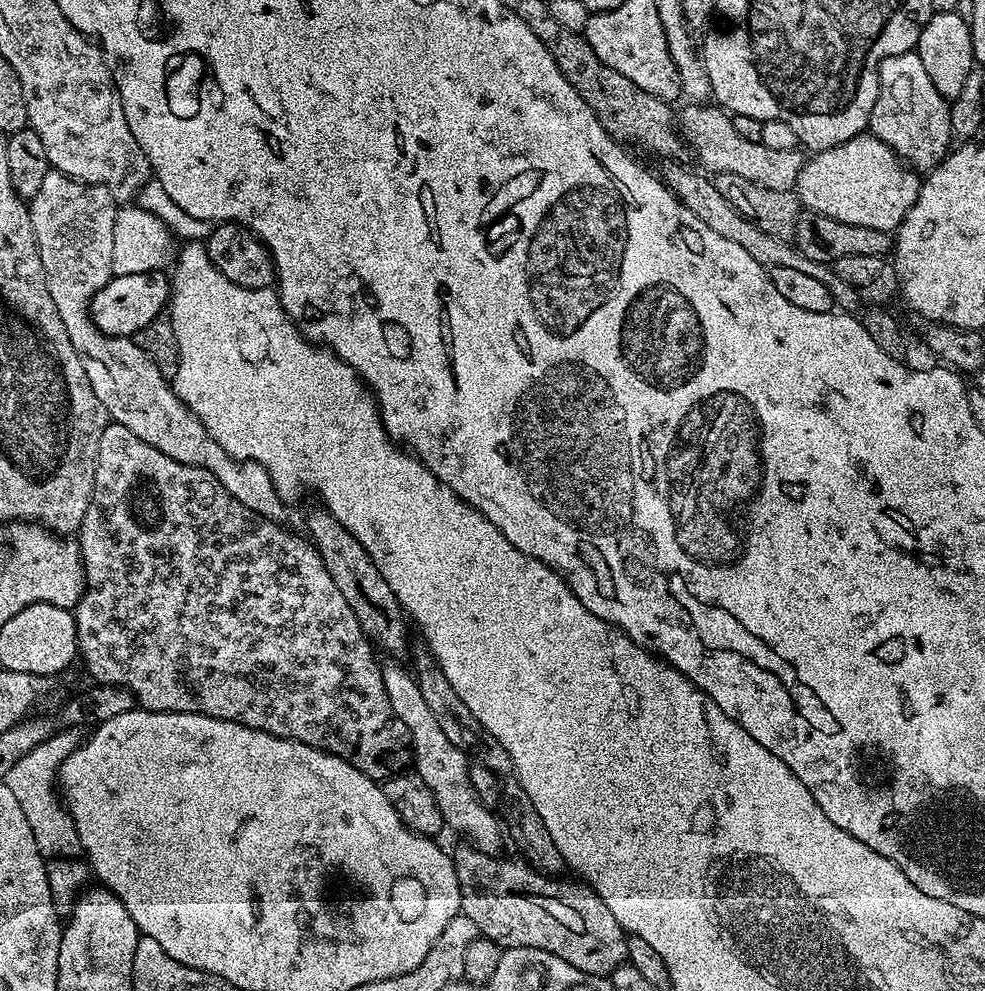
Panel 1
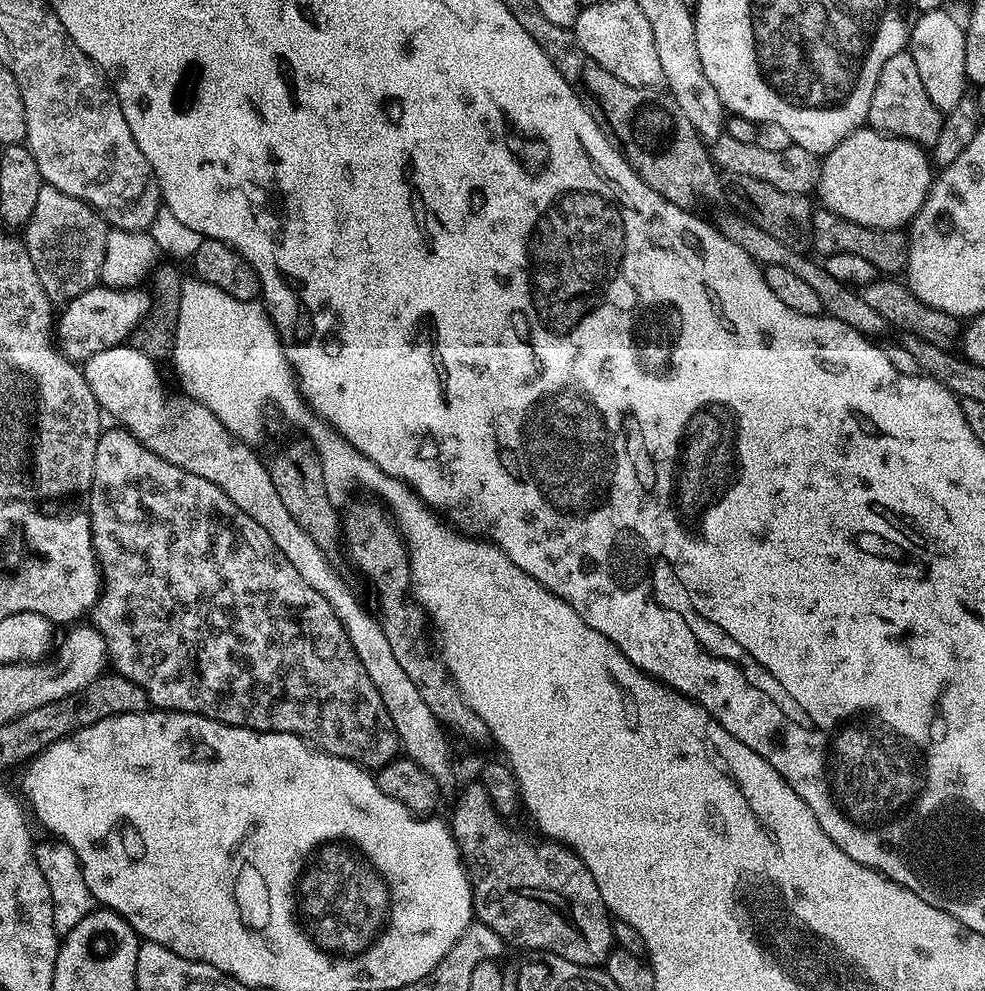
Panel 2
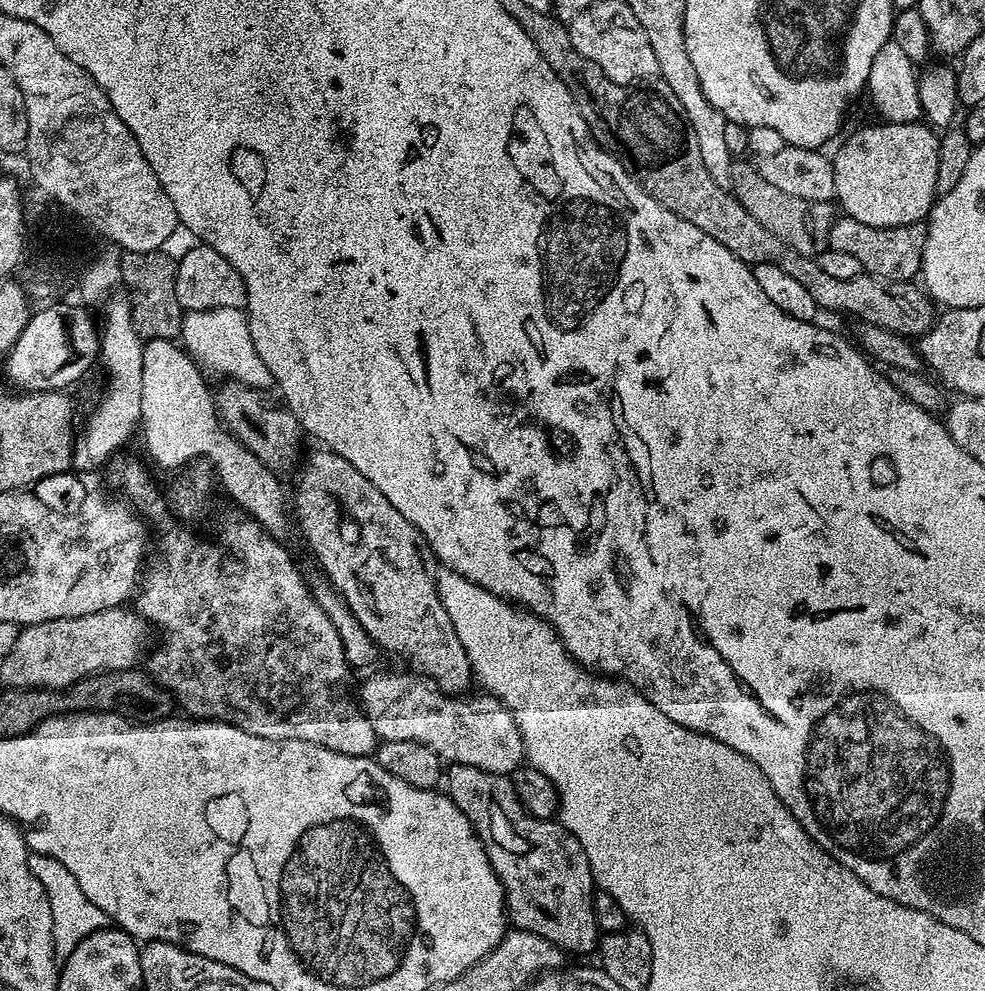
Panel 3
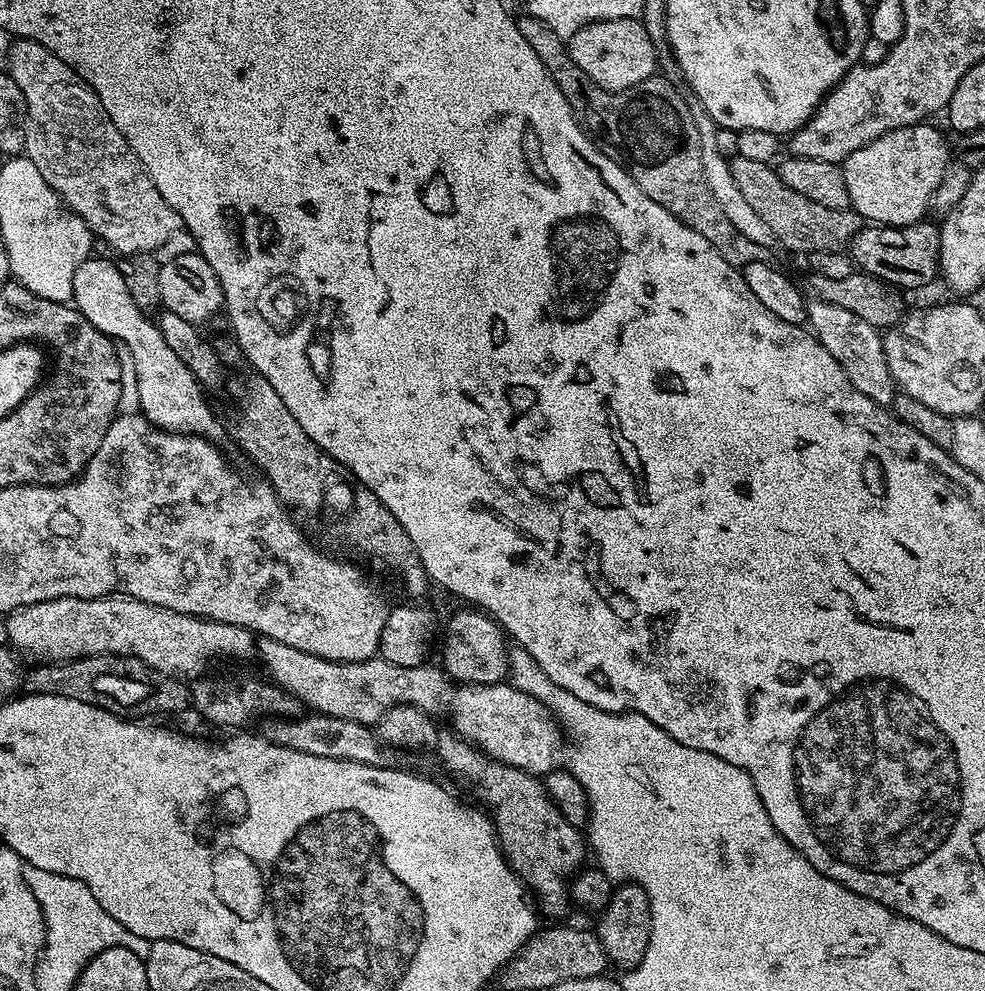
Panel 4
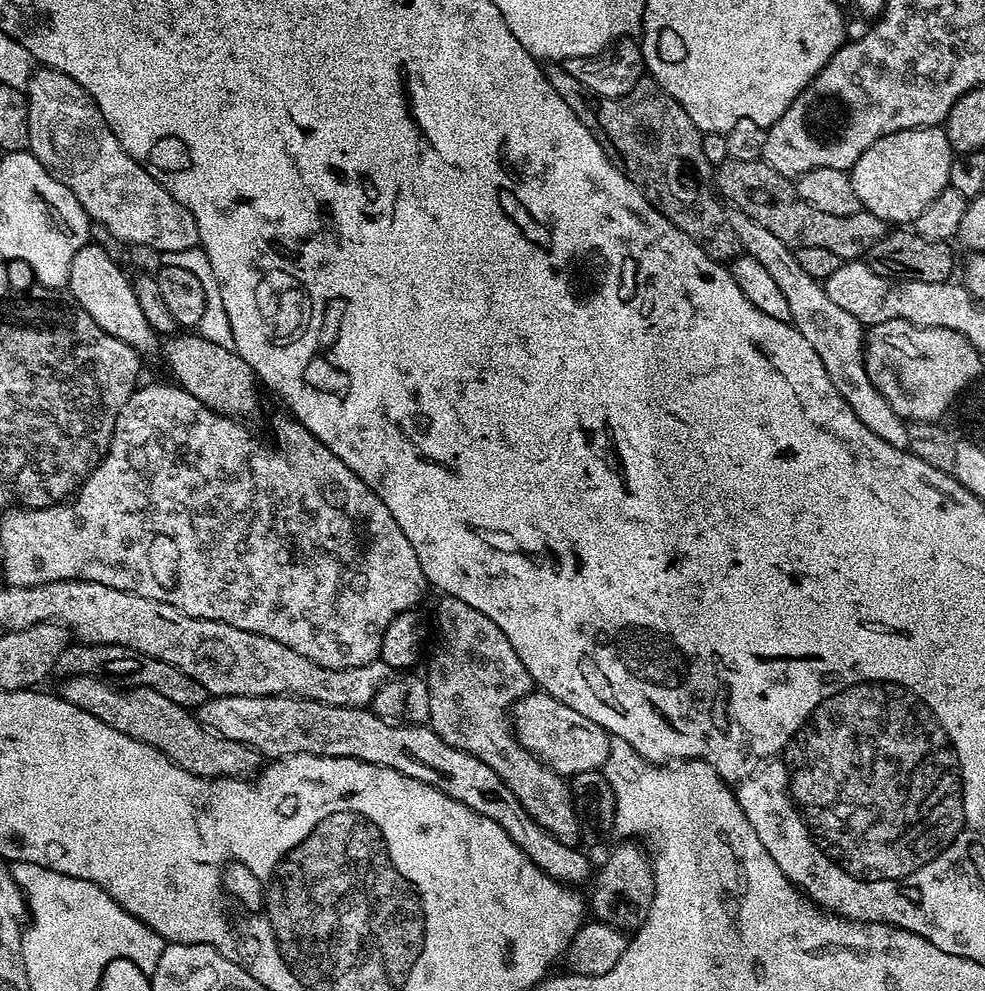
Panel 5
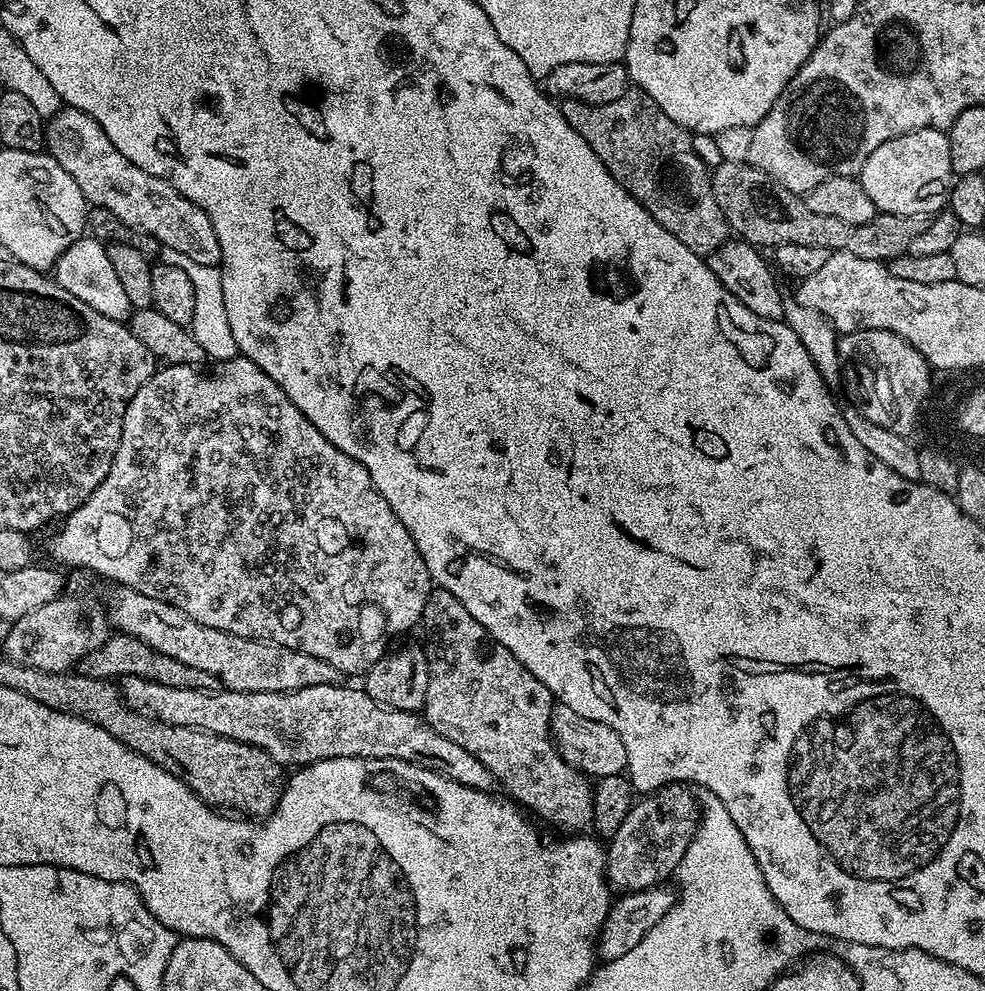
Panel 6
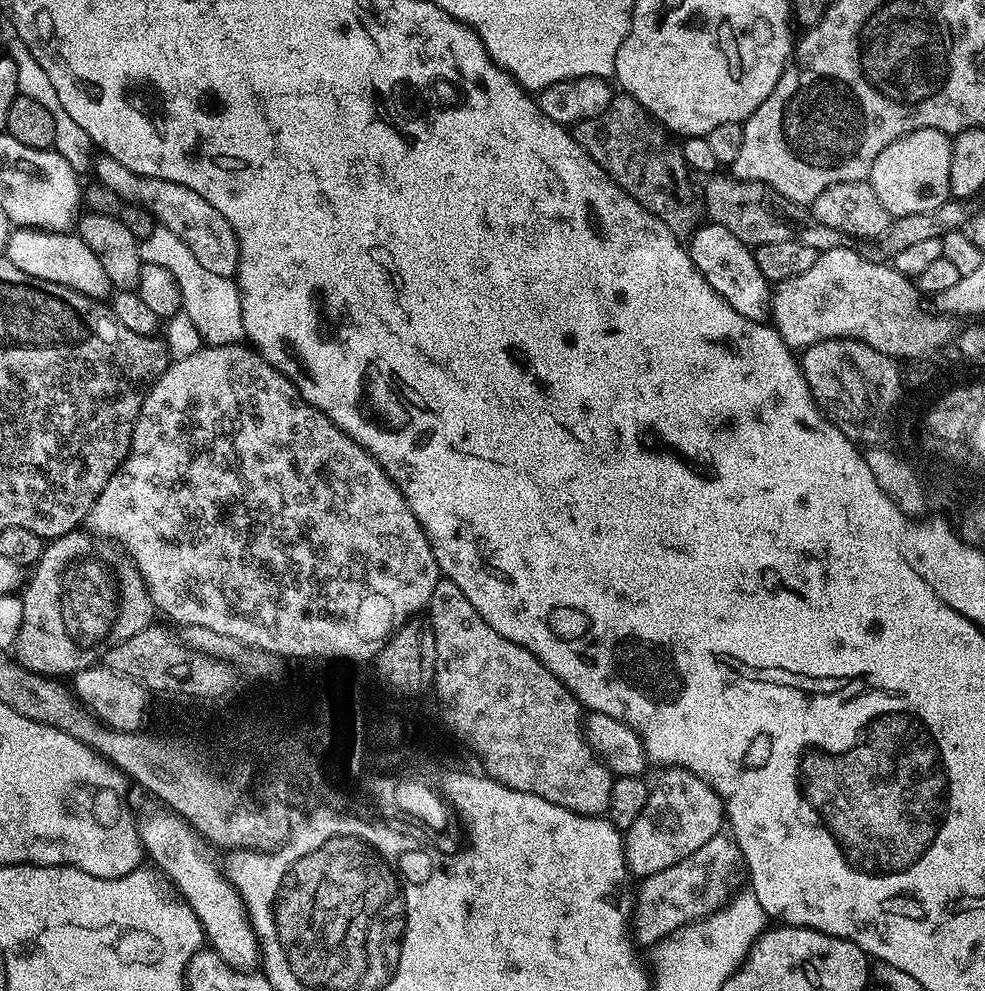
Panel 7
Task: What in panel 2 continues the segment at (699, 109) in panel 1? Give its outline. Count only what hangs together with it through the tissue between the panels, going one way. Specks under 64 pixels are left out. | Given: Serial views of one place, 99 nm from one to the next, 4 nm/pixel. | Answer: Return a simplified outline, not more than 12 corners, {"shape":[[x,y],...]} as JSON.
{"shape":[[725,134],[714,160],[791,196],[820,186],[821,157],[793,143],[762,150]]}

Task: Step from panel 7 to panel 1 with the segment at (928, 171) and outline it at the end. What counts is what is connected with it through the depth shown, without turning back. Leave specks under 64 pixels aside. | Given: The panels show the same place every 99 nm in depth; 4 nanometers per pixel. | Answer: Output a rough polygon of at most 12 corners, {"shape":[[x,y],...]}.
{"shape":[[877,136],[809,155],[808,212],[892,232],[921,177]]}

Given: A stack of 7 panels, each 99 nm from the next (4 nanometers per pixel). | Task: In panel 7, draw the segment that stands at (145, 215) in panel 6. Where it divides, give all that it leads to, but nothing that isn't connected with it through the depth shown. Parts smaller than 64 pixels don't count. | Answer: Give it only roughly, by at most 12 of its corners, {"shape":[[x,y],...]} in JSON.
{"shape":[[106,154],[95,179],[149,212],[202,270],[235,277],[236,235],[202,194]]}

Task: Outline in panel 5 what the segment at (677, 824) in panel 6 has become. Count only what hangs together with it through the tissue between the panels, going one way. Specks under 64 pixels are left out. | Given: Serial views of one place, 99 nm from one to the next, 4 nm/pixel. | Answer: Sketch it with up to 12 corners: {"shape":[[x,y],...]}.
{"shape":[[636,842],[620,845],[591,881],[590,912],[621,930],[644,923],[656,887]]}

